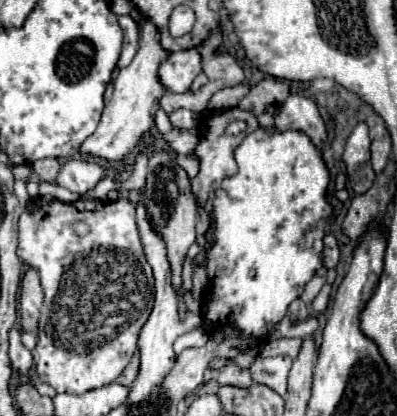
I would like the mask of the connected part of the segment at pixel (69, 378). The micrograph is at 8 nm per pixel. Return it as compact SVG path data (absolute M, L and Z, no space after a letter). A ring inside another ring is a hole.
M36 198L32 202L36 210L32 214L24 210L20 216L18 256L28 266L38 270L44 288L40 334L34 348L36 372L42 382L54 386L58 392L82 394L86 390L106 386L122 374L136 352L140 328L148 320L154 306L154 276L140 242L136 206L132 206L128 198L120 198L116 202L76 200L70 204L60 200L44 202ZM76 222L86 222L90 228L88 234L76 236Z

